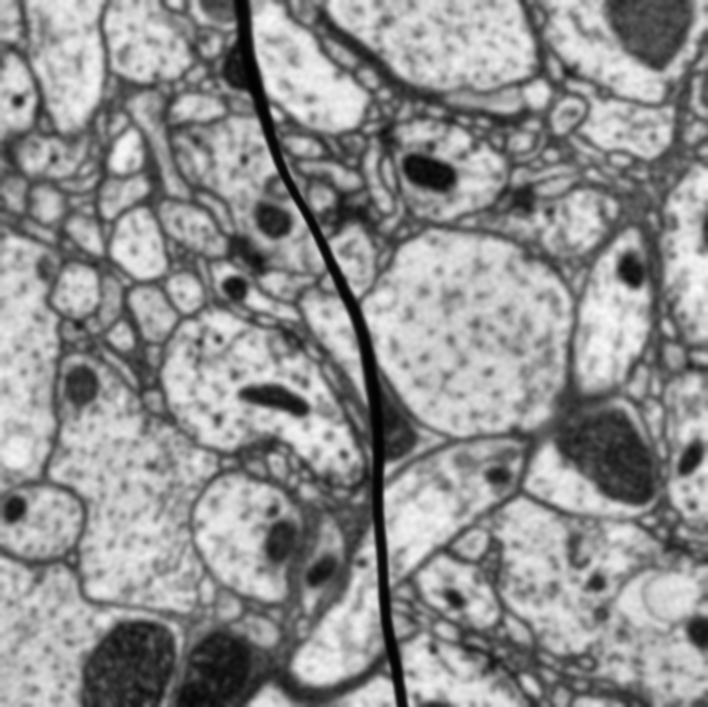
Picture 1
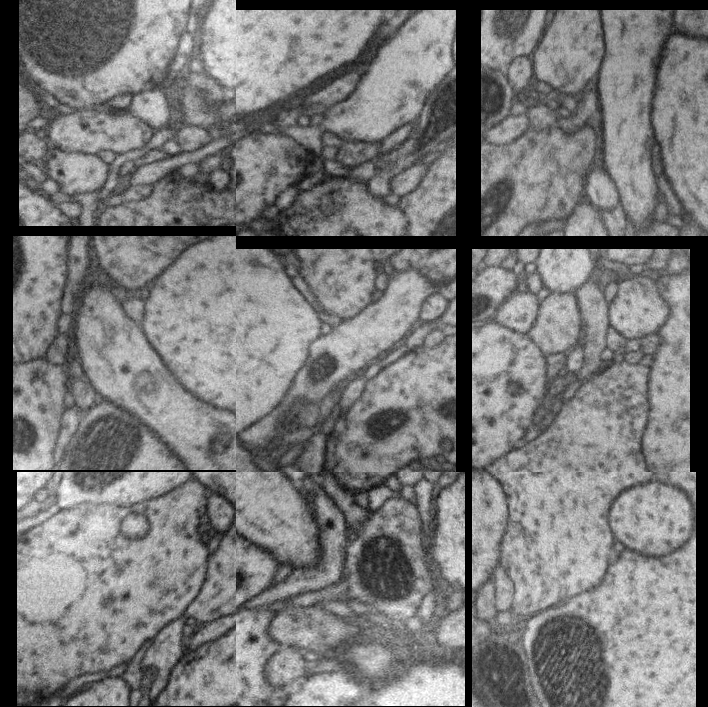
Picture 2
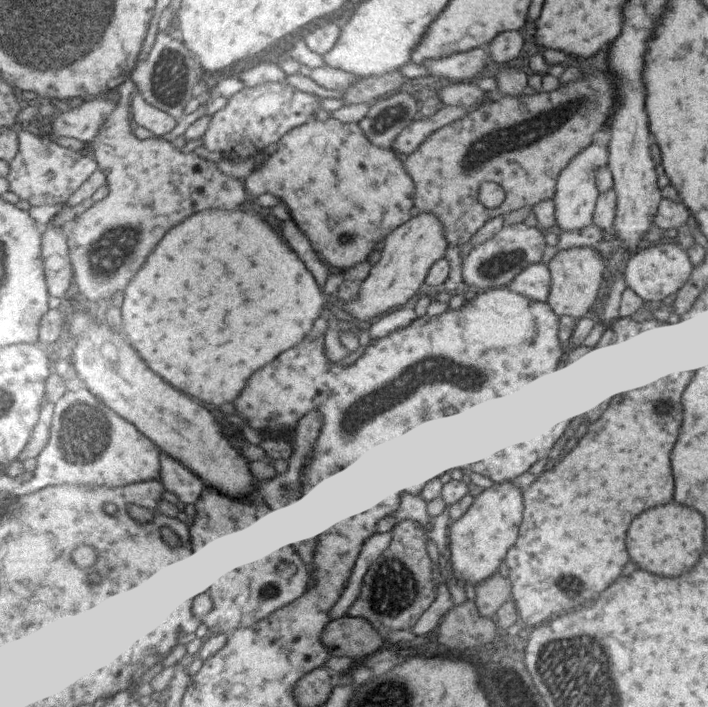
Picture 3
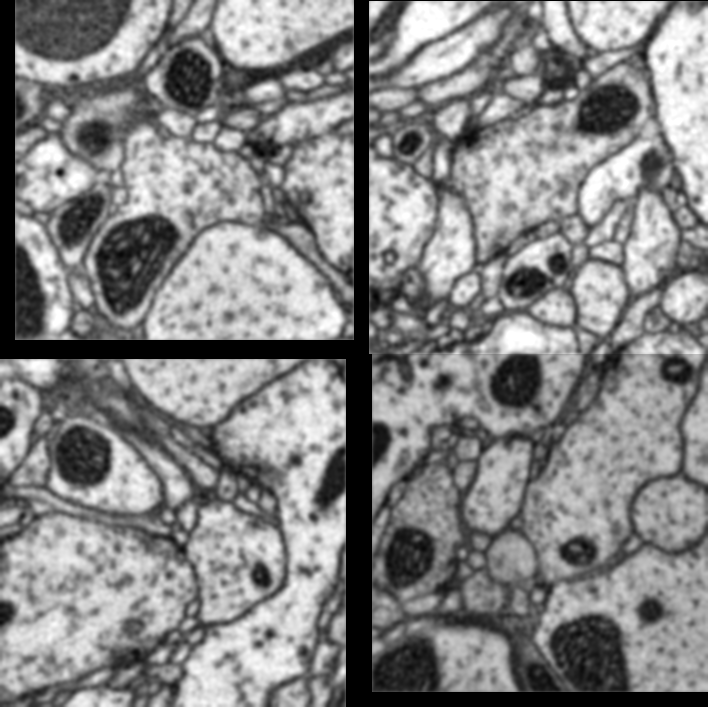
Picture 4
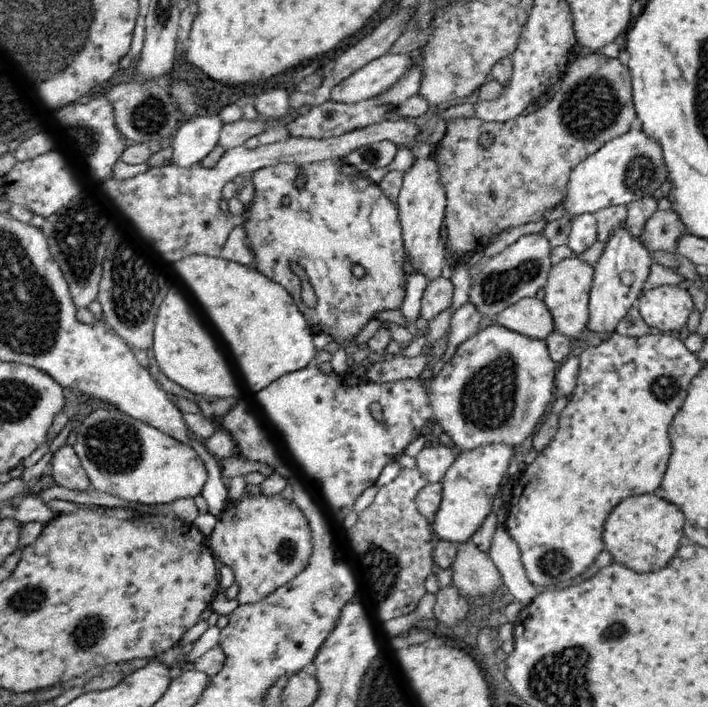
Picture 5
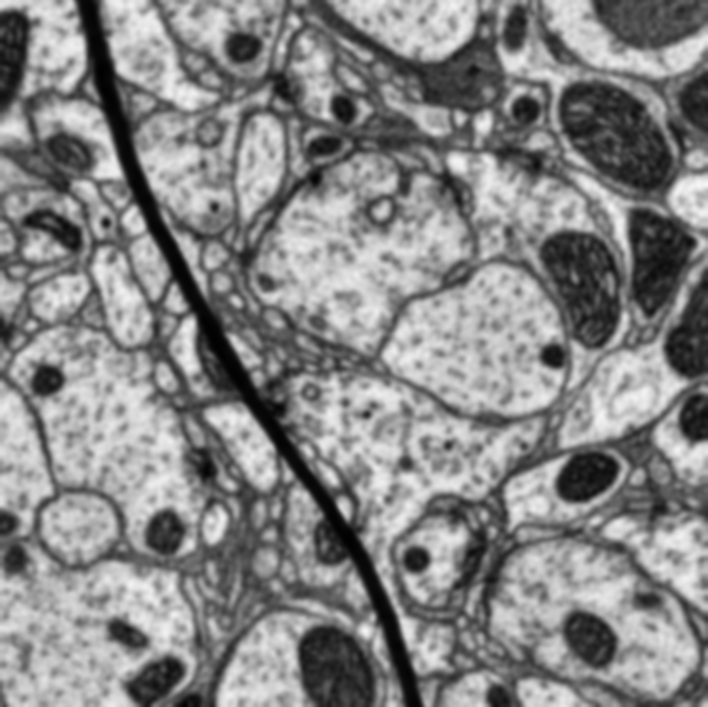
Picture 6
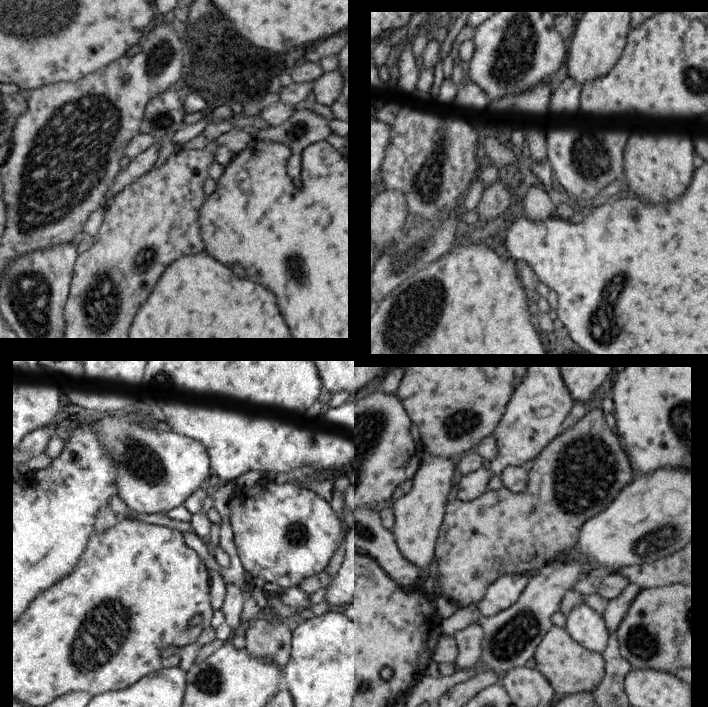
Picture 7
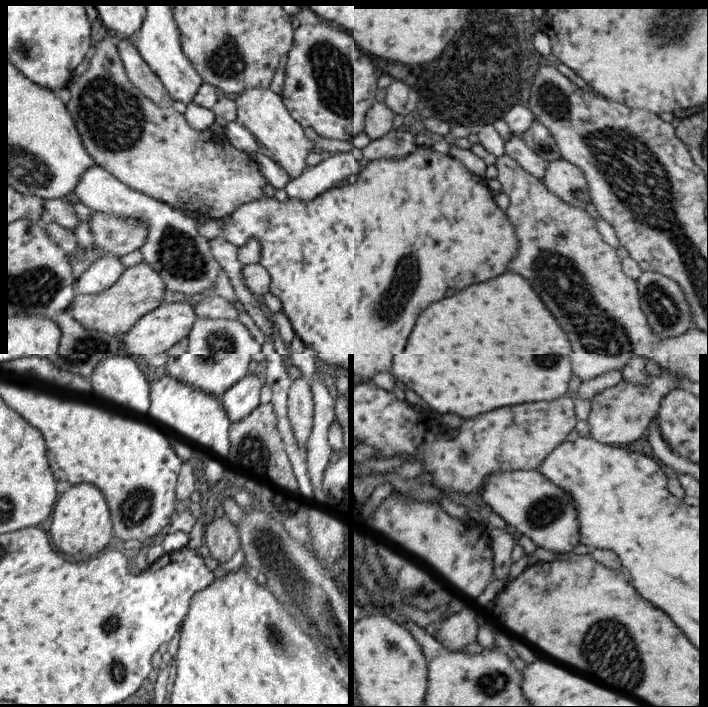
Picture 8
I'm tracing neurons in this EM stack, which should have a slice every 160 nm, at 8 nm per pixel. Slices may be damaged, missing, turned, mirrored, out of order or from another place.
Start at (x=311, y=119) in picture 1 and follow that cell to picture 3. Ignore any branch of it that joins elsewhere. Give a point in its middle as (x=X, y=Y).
(x=378, y=40)

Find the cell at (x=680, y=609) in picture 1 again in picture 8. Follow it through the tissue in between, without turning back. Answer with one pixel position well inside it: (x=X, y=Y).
(x=558, y=625)

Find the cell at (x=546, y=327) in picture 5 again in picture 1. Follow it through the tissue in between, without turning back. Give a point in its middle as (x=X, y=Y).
(x=185, y=291)

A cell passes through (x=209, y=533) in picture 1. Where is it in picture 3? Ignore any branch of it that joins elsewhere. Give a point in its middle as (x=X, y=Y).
(x=478, y=540)

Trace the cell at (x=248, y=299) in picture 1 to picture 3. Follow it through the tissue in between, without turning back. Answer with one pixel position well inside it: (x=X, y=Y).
(x=493, y=265)

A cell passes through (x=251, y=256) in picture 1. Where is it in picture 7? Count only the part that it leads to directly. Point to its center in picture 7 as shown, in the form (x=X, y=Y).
(x=502, y=533)

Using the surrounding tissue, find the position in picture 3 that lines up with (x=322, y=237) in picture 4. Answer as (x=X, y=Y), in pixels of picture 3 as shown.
(x=297, y=230)

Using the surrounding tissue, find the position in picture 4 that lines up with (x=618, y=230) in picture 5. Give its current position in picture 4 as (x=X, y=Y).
(x=641, y=224)

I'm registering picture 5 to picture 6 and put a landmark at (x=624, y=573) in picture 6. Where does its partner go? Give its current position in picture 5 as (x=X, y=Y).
(x=64, y=562)

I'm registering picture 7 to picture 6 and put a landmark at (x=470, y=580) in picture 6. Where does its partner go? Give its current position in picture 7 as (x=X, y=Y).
(x=230, y=563)

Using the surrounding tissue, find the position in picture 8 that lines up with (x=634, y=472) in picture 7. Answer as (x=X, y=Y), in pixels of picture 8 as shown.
(x=68, y=109)

